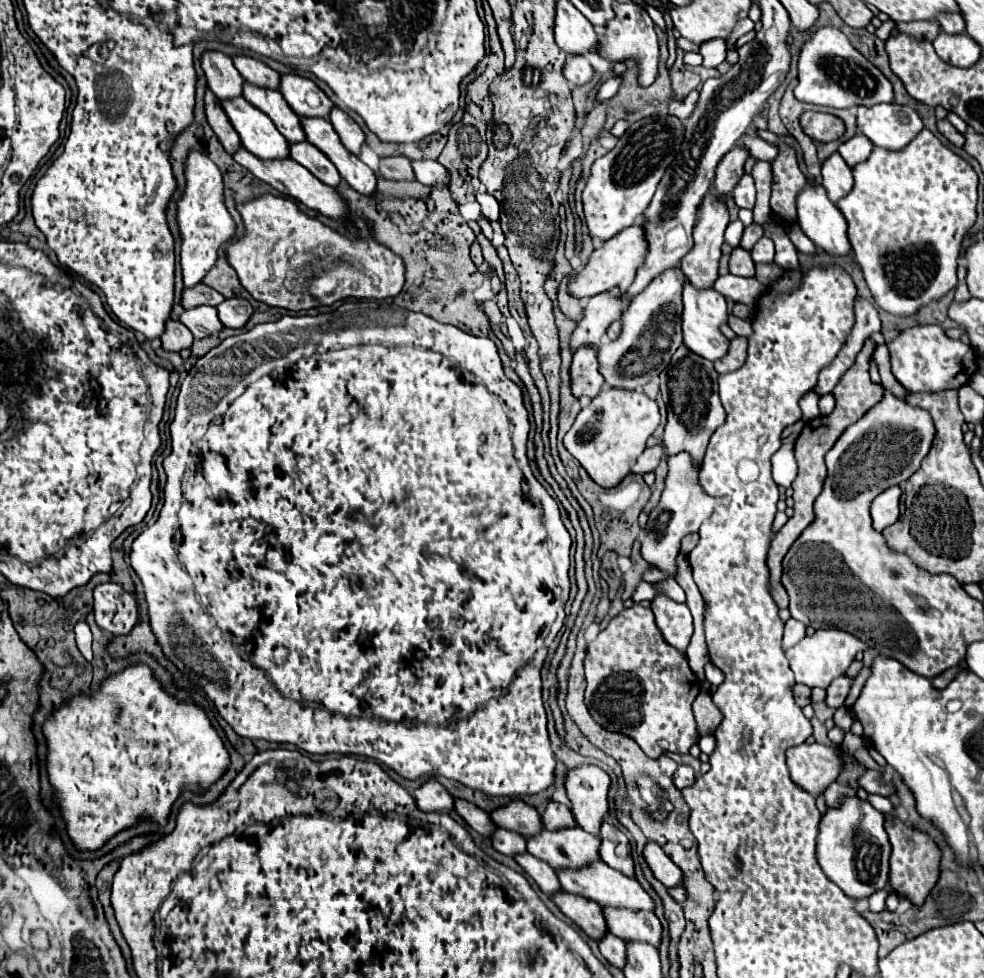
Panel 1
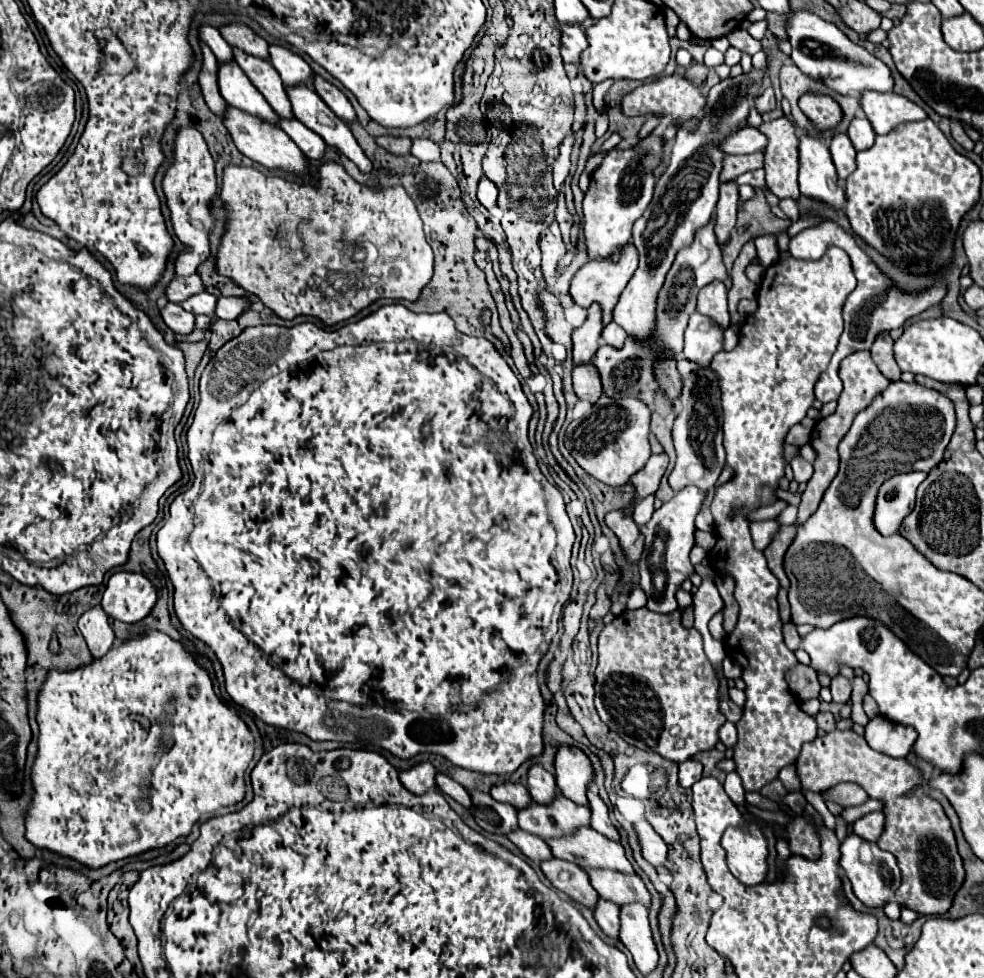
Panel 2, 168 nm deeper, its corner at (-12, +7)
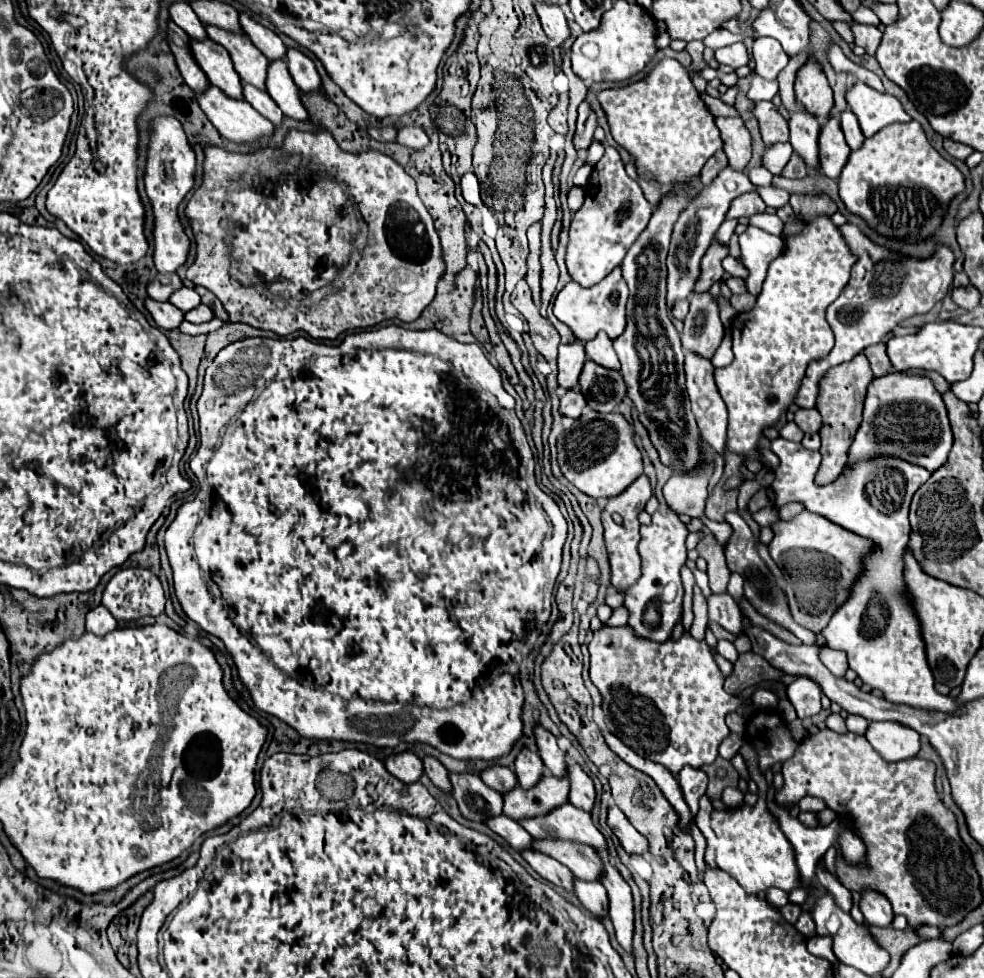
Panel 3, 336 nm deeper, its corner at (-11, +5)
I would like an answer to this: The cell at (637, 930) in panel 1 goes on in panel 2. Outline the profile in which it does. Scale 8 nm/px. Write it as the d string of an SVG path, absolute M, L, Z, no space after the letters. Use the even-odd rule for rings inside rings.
M586 869L586 873L600 897L616 905L626 905L630 901L650 905L650 893L636 873L614 873L612 869Z

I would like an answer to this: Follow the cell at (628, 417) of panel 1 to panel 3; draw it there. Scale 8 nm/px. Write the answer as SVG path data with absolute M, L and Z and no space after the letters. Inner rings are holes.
M585 409L573 427L565 429L557 439L559 467L579 491L595 499L615 497L643 473L641 451L633 437L635 429L621 413L597 413Z

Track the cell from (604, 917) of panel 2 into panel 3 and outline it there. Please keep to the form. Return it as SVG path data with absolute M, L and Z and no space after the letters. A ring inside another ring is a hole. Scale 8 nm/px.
M575 881L575 895L579 897L581 905L595 917L609 917L609 897L601 883L587 883Z

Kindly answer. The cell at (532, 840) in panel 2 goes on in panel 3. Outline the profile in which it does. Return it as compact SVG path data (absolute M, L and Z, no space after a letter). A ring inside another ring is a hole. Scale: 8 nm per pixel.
M501 815L499 819L489 819L487 827L497 835L501 835L517 851L533 849L531 835L523 827L519 827L519 823L515 823L513 819L507 819L507 815Z

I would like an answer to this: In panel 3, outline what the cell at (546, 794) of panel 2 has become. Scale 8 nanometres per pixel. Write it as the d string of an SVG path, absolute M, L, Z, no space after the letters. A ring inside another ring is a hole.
M523 749L515 759L515 773L517 773L519 785L527 791L543 779L545 765L543 765L543 761L537 753L533 753L529 749Z

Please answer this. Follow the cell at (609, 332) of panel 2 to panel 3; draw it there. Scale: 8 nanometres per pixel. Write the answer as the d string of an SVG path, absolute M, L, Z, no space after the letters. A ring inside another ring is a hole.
M599 333L595 339L585 343L587 357L593 359L595 363L607 367L607 369L619 369L619 359L613 347L613 341L609 339L607 333Z

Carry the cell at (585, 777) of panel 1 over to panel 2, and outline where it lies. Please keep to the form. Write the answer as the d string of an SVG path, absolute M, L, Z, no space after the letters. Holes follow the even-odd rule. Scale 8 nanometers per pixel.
M560 745L556 749L556 759L554 759L554 769L556 769L556 785L558 789L572 801L580 805L588 805L586 799L586 789L590 781L594 779L592 765L588 757L572 745Z

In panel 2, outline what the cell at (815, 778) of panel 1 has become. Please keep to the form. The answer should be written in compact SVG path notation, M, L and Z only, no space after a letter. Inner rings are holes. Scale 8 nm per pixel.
M834 729L816 737L812 743L804 743L794 767L802 789L824 793L838 783L858 783L870 799L882 801L886 823L876 843L896 857L902 871L902 883L894 897L900 907L908 907L920 915L944 915L952 907L954 895L964 883L962 857L958 855L950 821L942 805L926 793L918 767L906 759L894 759L874 751L852 729Z

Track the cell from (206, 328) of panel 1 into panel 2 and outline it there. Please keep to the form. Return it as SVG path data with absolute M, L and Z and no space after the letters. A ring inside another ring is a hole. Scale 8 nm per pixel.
M196 293L196 297L188 297L182 301L182 307L194 315L208 315L214 317L214 307L216 307L216 297L210 293Z

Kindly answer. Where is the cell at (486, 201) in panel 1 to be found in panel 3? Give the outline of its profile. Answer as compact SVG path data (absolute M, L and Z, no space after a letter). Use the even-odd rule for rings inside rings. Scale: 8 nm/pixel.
M471 171L461 177L461 189L463 189L463 197L465 197L469 203L473 203L473 205L477 205L477 207L483 205L479 181L477 181L477 177L475 177Z

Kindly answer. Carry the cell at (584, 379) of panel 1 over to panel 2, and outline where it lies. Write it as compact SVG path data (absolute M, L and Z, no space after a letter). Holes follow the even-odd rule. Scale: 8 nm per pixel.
M578 365L572 371L572 383L574 383L574 393L578 399L586 399L594 403L602 395L602 383L600 375L594 369L594 365Z

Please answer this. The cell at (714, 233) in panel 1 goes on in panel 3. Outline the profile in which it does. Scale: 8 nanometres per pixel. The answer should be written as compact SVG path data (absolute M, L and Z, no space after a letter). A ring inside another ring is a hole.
M701 293L691 295L691 311L685 317L685 329L681 343L687 351L695 351L707 359L713 357L715 349L723 339L723 323L719 319L719 303L713 295Z

